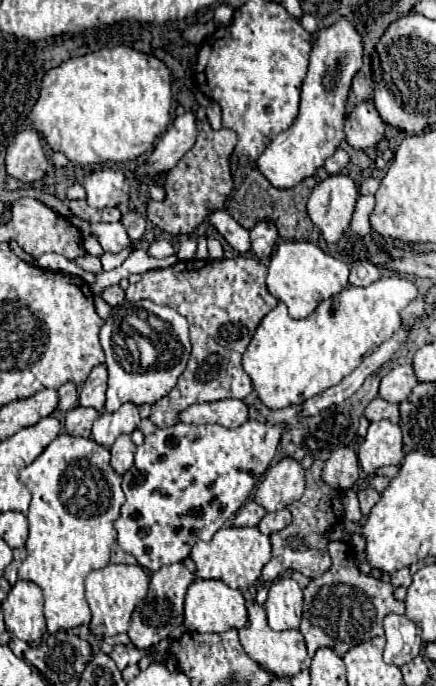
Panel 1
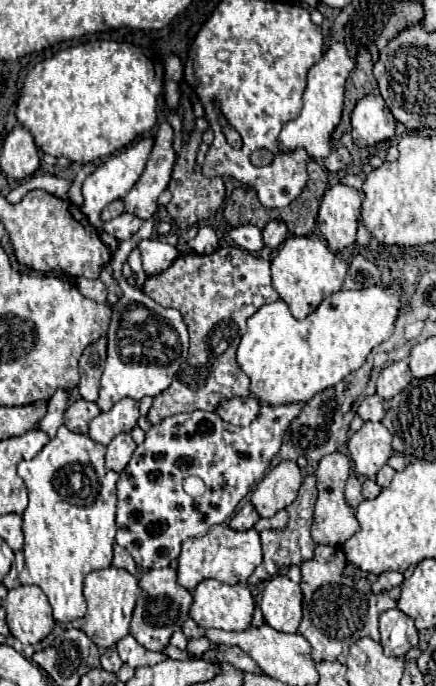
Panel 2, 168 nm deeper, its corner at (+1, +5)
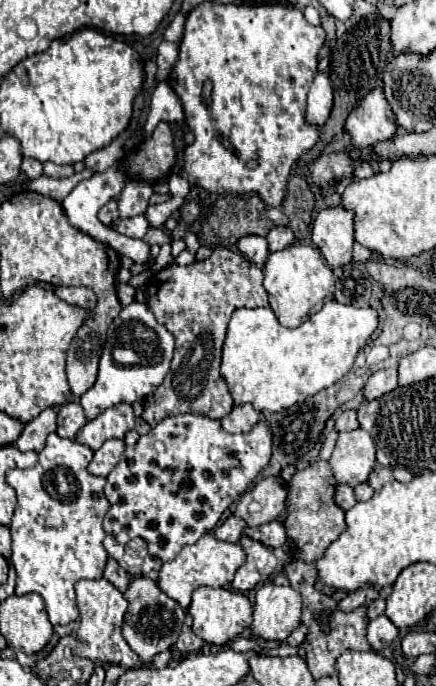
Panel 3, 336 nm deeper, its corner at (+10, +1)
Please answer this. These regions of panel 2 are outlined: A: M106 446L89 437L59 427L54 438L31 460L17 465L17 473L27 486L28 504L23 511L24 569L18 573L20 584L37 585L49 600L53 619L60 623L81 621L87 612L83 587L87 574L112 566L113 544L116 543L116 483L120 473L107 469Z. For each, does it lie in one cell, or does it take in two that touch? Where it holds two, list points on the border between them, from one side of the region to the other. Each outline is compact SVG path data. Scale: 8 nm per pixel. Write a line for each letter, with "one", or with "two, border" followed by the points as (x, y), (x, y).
A: one

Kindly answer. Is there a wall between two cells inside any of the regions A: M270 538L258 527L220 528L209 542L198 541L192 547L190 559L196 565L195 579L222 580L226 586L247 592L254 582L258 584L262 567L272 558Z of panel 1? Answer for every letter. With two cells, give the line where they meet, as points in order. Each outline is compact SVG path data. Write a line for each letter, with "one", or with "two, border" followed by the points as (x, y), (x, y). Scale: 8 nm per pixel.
A: one

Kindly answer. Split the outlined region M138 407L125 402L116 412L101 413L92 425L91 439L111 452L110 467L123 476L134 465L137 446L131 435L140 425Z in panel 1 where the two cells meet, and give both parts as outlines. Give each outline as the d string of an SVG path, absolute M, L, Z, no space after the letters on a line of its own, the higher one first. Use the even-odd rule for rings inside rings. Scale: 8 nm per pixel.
M125 402L116 412L101 413L92 425L91 439L104 448L111 448L121 434L132 435L140 425L138 407L131 402Z
M121 434L114 441L109 451L111 452L110 467L114 469L116 474L122 477L132 468L136 450L137 446L132 442L131 435Z

